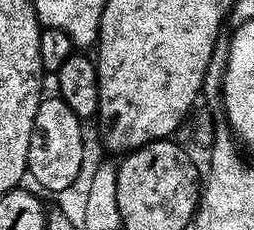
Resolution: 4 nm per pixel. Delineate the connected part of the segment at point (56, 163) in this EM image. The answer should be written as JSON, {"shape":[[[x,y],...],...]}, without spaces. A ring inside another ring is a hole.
{"shape":[[[57,95],[43,96],[36,107],[36,119],[32,123],[32,135],[28,143],[26,168],[46,189],[62,193],[82,173],[82,160],[86,157],[86,141],[82,138],[83,122]]]}

